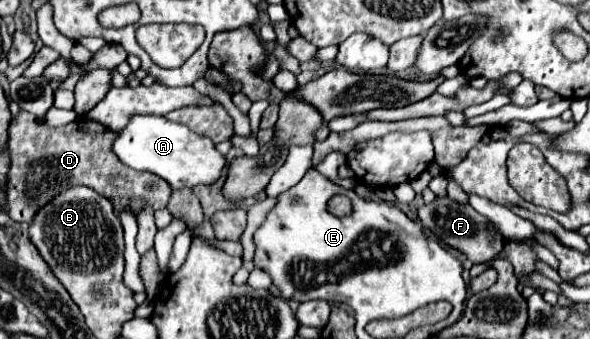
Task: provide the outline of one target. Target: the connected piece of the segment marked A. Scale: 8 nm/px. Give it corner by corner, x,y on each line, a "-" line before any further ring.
134,116
130,124
118,130
118,140
114,142
116,156
134,170
148,170
164,178
174,190
194,188
194,186
212,186
216,184
228,160
216,150
216,144
206,138
190,132
184,124
168,122
164,116

